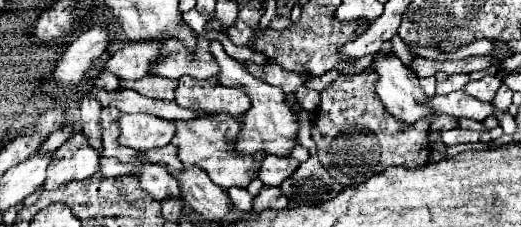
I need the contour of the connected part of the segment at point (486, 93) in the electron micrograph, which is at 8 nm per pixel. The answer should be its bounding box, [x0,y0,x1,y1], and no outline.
[464,76,502,102]

